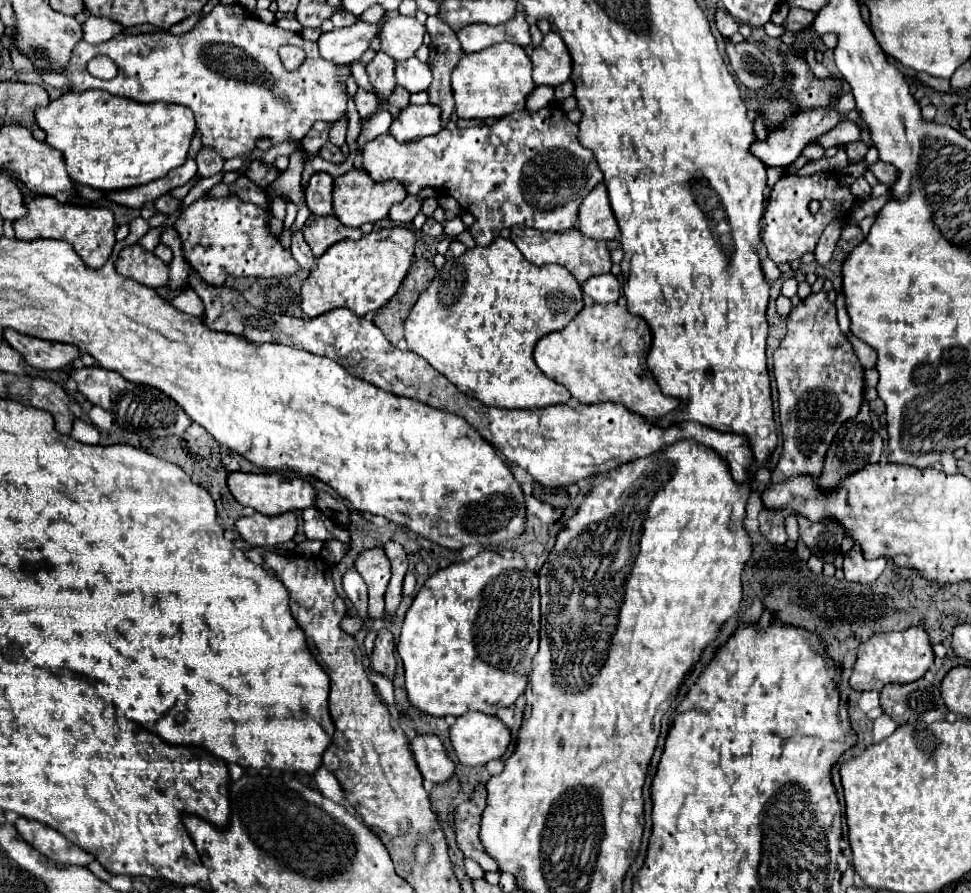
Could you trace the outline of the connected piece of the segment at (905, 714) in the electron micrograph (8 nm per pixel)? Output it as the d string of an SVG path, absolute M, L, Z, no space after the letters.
M918 679L906 685L886 685L880 691L880 707L898 725L918 719L922 713L940 707L938 687Z

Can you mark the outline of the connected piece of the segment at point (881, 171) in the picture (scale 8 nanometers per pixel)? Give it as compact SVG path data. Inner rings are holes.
M876 161L874 165L870 165L870 171L872 171L872 173L878 177L878 181L884 183L886 187L894 185L894 181L896 181L896 177L898 177L896 167L894 167L894 165L888 165L888 163L884 163L884 161Z

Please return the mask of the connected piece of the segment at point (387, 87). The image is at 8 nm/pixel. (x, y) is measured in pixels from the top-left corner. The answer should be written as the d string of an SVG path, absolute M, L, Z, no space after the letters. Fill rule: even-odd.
M378 51L376 57L366 65L366 73L368 73L368 79L374 87L374 91L386 99L394 87L396 87L396 77L394 77L394 65L396 61L392 61L392 57L388 57L386 53Z

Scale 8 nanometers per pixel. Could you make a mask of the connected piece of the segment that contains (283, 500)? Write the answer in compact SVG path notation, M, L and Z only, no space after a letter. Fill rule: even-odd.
M230 473L228 475L228 487L230 487L230 493L236 497L236 501L240 505L246 505L246 507L252 507L256 511L260 511L262 515L280 515L280 513L286 513L286 511L296 511L296 509L306 509L306 507L312 507L314 501L316 501L316 491L314 487L306 481L306 479L300 479L300 477L294 477L294 479L286 479L278 473Z

